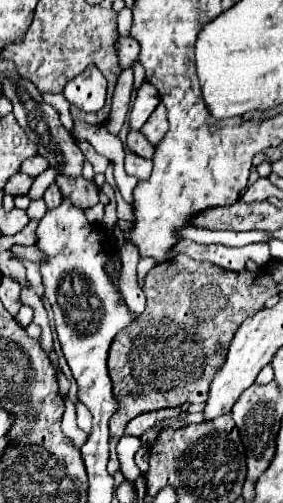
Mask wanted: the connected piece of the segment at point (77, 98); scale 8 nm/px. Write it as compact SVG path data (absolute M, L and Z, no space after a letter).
M93 64L87 66L83 74L65 84L63 96L73 106L79 106L79 110L83 112L99 112L105 104L105 90L107 90L107 80L103 78L101 70Z

